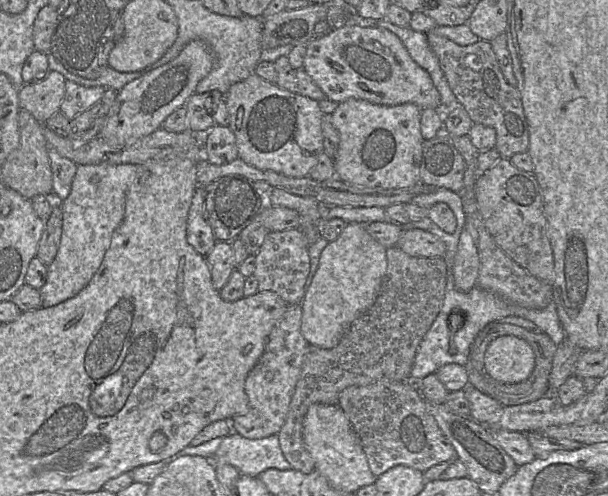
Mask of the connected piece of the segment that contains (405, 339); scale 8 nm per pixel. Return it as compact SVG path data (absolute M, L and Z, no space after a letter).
M396 246L387 248L386 255L386 274L372 307L348 327L335 347L325 349L308 345L304 354L301 374L291 398L285 423L277 434L283 455L292 469L304 474L310 474L315 470L315 461L303 441L303 421L308 408L315 403L338 404L340 393L350 386L367 386L383 378L411 381L411 370L419 344L442 307L448 278L448 267L443 257L411 256Z

